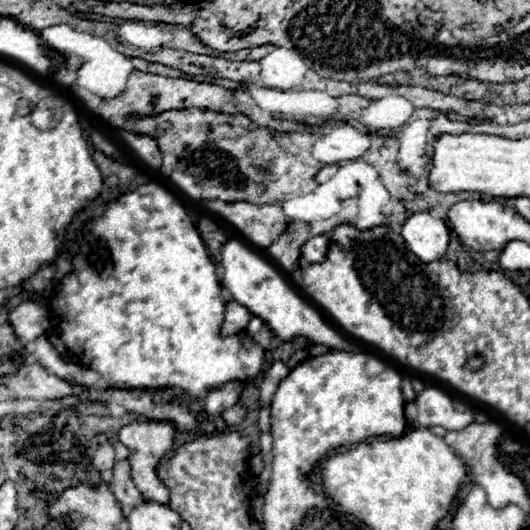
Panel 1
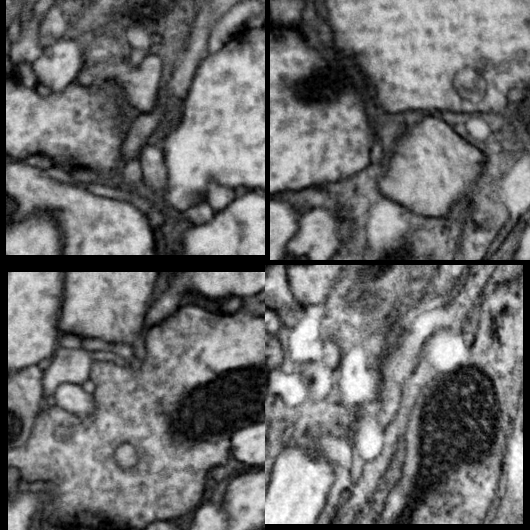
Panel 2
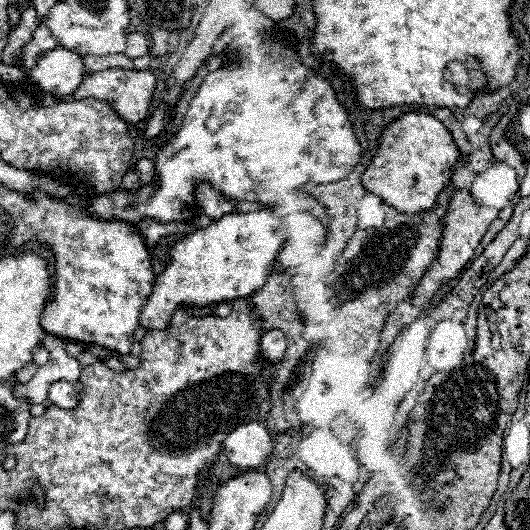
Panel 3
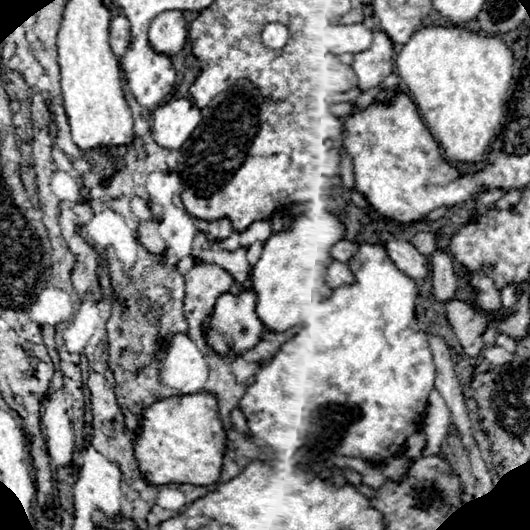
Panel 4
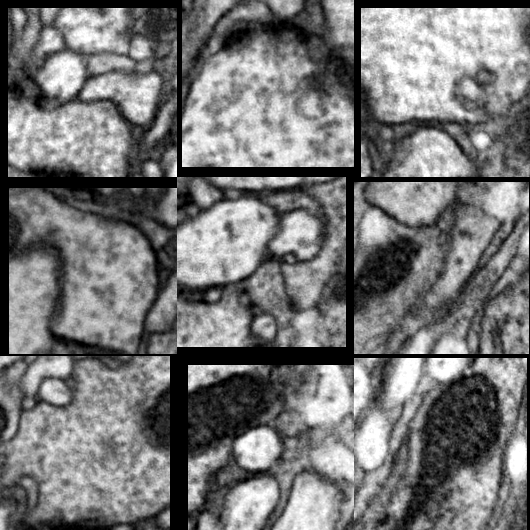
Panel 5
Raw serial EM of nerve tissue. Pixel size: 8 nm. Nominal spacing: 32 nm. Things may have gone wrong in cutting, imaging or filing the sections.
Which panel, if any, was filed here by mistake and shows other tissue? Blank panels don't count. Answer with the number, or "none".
none

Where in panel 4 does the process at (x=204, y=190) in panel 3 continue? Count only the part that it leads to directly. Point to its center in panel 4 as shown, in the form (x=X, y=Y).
(x=339, y=274)

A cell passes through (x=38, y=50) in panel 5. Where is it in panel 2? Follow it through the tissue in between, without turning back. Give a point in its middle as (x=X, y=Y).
(x=55, y=24)

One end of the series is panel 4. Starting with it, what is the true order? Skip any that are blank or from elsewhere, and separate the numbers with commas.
4, 2, 1, 5, 3

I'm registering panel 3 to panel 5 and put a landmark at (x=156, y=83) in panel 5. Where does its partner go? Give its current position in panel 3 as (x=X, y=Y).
(x=152, y=82)

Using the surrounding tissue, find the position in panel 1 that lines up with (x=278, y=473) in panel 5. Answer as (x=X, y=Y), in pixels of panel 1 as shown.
(x=443, y=208)

